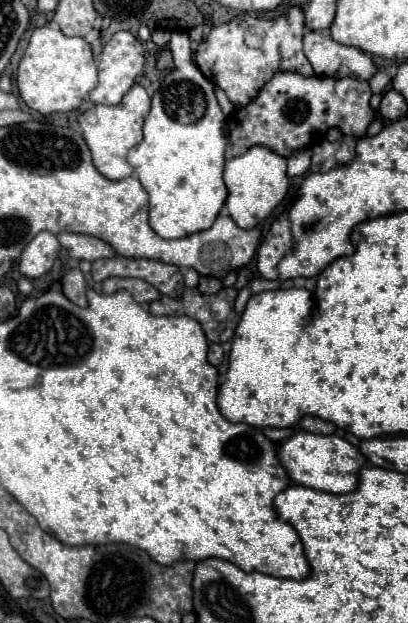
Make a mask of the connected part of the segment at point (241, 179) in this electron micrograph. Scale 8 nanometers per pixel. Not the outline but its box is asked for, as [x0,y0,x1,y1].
[223,146,289,230]

